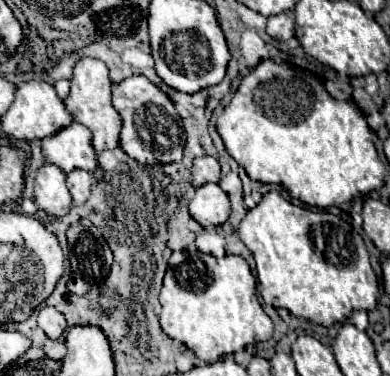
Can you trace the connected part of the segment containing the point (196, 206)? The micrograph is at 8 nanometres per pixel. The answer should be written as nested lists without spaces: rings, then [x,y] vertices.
[[[204,184],[196,188],[196,196],[190,202],[190,216],[204,228],[220,226],[228,220],[230,200],[218,184]]]

